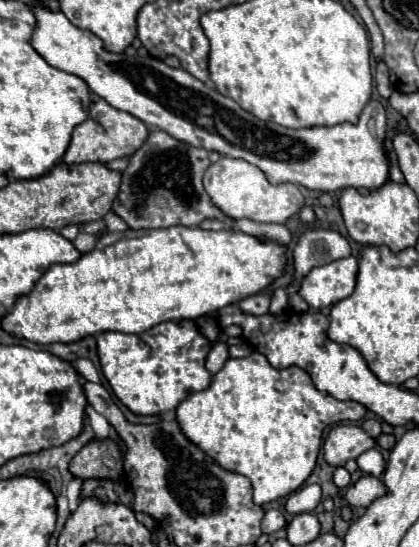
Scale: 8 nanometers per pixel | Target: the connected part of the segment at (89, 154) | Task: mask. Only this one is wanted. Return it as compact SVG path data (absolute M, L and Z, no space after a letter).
M98 99L96 103L92 103L88 119L74 129L70 147L62 161L64 163L86 163L86 161L110 163L118 157L132 155L136 149L140 149L144 145L146 137L148 137L148 127L140 119L136 119L130 113L118 111L104 99Z

